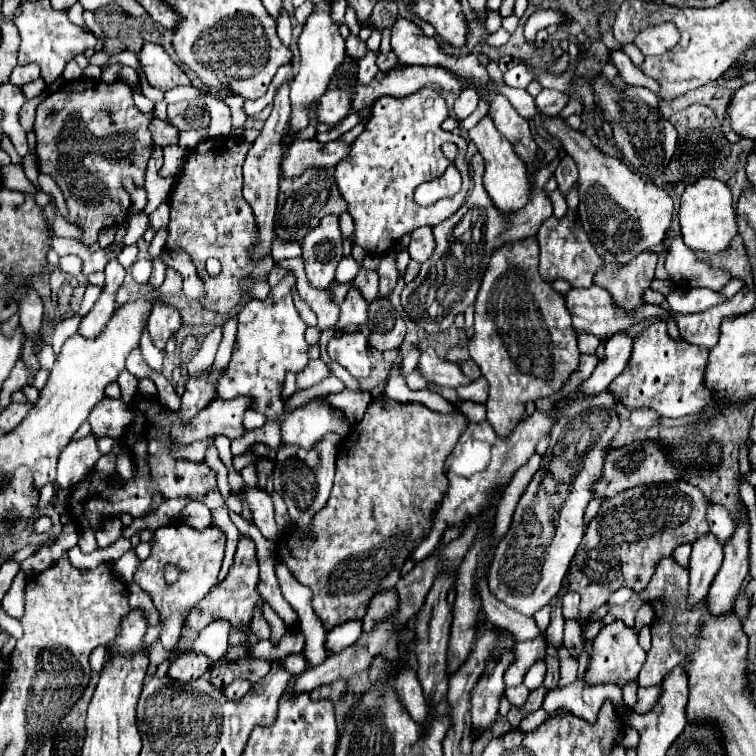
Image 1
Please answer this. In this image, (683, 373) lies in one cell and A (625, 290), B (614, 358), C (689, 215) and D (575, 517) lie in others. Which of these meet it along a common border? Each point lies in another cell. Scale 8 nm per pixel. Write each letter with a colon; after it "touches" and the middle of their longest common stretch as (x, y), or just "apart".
A: apart
B: touches (626, 363)
C: apart
D: touches (616, 396)

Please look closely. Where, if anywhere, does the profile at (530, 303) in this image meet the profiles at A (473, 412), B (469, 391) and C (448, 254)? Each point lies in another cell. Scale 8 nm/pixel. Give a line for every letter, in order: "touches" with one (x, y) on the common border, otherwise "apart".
A: touches (486, 411)
B: touches (487, 387)
C: touches (489, 260)

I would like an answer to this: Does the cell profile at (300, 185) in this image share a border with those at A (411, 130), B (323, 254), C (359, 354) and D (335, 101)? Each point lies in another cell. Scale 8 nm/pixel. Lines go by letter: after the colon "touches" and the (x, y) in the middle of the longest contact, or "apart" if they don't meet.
A: touches (339, 190)
B: touches (318, 224)
C: apart
D: apart

